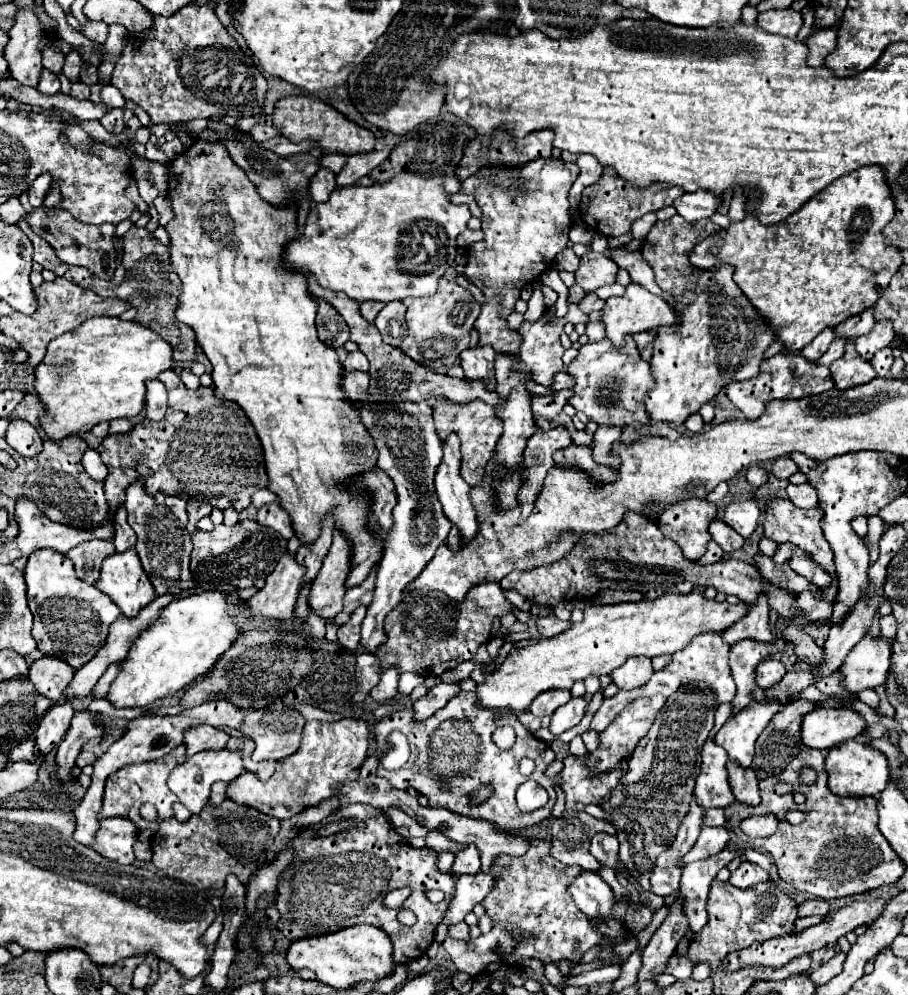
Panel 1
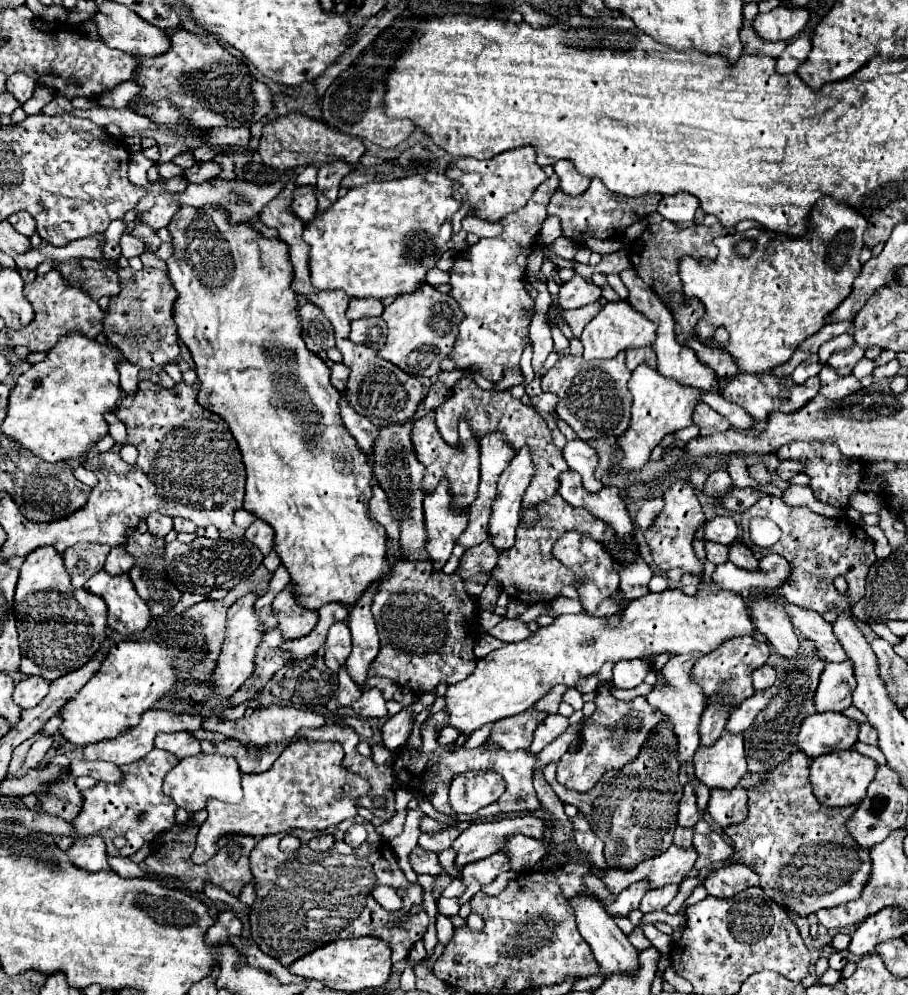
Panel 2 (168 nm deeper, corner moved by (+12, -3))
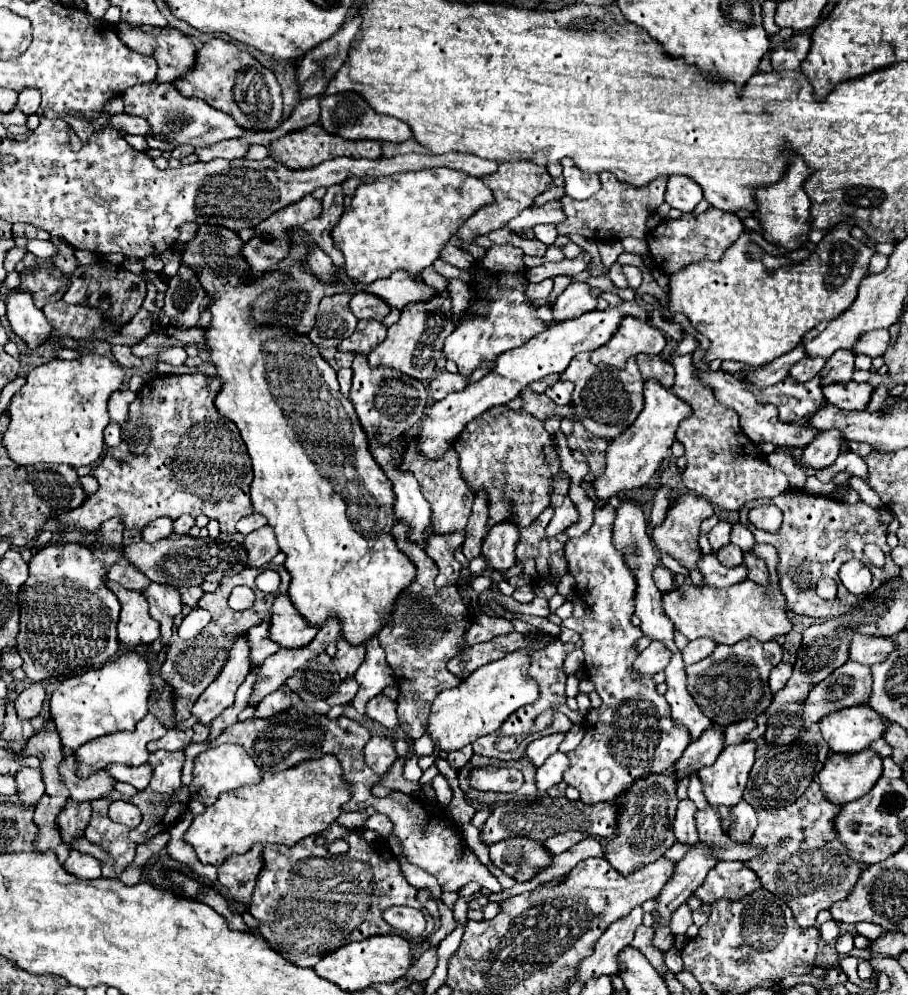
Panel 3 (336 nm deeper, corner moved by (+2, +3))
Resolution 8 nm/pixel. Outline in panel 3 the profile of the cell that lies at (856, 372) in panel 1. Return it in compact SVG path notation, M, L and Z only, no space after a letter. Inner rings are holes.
M844 383L844 385L830 385L824 387L824 397L830 405L836 405L838 409L848 409L848 411L860 411L866 409L870 403L874 387L870 383Z

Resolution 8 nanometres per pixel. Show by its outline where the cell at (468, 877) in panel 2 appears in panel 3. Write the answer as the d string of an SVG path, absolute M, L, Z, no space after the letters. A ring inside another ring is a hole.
M512 837L494 843L490 847L490 859L518 883L534 879L542 869L552 865L552 855L542 849L542 843L526 837Z

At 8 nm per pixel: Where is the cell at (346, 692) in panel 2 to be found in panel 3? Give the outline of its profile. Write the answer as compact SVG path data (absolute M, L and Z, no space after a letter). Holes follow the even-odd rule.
M354 679L342 681L342 683L340 683L340 687L338 687L338 693L336 693L336 697L338 697L338 703L342 703L342 705L350 703L350 701L354 699L356 691L358 691L358 683L356 683Z

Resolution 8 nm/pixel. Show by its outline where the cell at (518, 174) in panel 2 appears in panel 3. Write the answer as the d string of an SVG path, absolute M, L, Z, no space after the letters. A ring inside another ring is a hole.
M520 161L520 163L502 163L498 167L498 171L490 177L484 177L484 183L494 191L494 197L496 201L492 205L486 205L482 207L480 211L476 211L460 229L458 229L458 239L462 243L468 243L472 245L476 237L480 235L488 235L490 231L494 229L502 229L506 227L506 223L516 217L520 211L532 207L534 199L546 189L546 185L552 181L552 177L548 175L548 169L546 167L540 167L536 163L530 163L530 161Z

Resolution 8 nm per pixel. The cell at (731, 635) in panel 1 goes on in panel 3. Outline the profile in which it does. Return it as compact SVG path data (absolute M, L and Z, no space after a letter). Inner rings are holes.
M744 639L734 645L716 645L710 657L686 667L686 687L714 725L728 727L744 719L756 719L768 709L772 701L768 675L780 661L782 647L776 641L760 643L758 639Z

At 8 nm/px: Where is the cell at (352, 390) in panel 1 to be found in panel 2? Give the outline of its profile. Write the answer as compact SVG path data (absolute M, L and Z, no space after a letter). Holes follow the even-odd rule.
M342 391L340 395L342 395L342 399L340 399L342 423L348 427L348 433L356 439L358 447L360 447L366 455L370 455L370 453L372 453L372 447L370 447L370 445L374 443L374 439L376 439L376 435L378 435L378 427L372 425L368 419L360 417L360 415L350 407L350 403L348 403L348 399L346 399L346 391Z

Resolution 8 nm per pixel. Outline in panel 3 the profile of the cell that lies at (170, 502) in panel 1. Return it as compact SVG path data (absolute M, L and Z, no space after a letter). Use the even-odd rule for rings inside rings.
M158 517L146 529L142 529L142 539L146 543L154 543L160 539L166 539L172 533L172 521L168 517Z

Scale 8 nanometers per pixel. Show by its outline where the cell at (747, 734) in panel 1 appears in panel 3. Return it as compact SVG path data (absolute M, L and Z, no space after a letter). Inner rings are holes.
M740 743L726 747L714 765L702 767L698 777L702 781L704 797L714 807L732 807L742 799L748 783L748 773L754 765L756 743Z

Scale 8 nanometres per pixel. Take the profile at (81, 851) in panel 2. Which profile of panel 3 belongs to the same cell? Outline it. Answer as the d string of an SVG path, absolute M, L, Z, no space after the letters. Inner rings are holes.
M76 849L70 851L70 857L64 863L64 869L70 875L74 875L78 879L88 879L88 881L100 877L100 867L102 865L100 865L98 859L94 859L92 855L84 855L84 853L76 851Z

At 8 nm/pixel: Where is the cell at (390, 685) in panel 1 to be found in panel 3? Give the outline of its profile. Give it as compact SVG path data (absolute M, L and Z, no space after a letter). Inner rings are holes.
M378 695L374 699L368 701L366 705L366 715L374 721L378 721L380 725L384 725L386 729L394 729L398 727L398 715L396 715L396 701L388 699L386 695Z

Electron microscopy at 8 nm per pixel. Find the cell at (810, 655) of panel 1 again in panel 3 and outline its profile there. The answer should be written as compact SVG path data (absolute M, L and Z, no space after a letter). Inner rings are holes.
M750 551L750 553L744 553L744 565L748 569L748 579L756 581L758 585L768 585L768 569L764 559L756 557L754 551Z

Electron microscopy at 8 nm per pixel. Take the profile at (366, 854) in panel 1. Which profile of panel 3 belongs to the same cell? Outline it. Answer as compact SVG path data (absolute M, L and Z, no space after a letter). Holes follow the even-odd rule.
M354 829L346 835L350 849L338 859L310 857L328 855L324 847L314 843L314 836L306 837L294 847L266 845L264 867L270 863L268 875L258 877L250 913L260 921L260 933L270 947L284 955L298 967L314 967L324 955L338 947L364 941L374 935L396 933L384 919L382 913L392 905L408 905L424 913L426 931L420 935L426 939L434 931L434 921L424 905L416 899L416 889L404 879L396 857L388 851L382 839L368 829ZM364 849L372 849L372 855L364 855ZM354 893L364 893L370 899L352 899ZM332 897L332 899L328 899Z

